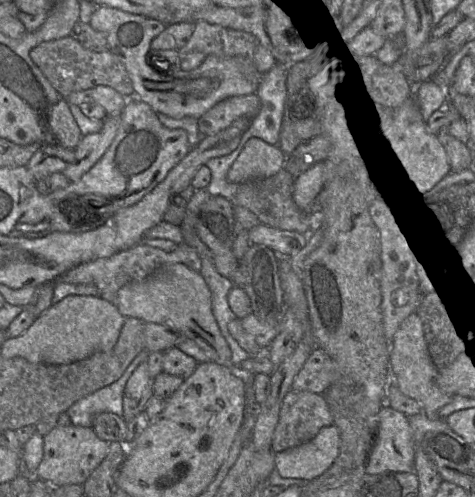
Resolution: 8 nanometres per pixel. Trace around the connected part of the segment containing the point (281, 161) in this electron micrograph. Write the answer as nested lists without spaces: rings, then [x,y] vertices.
[[[252,138],[233,162],[227,179],[232,183],[242,184],[252,179],[268,178],[285,168],[286,157],[278,145]]]

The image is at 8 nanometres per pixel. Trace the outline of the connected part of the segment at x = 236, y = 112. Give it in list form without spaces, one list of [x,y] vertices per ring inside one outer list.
[[[256,93],[229,97],[198,118],[199,132],[204,137],[213,136],[240,117],[253,119],[259,113],[260,106],[261,101]]]

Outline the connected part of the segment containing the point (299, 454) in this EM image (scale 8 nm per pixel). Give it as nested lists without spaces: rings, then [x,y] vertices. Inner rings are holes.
[[[334,424],[323,427],[310,441],[275,453],[275,469],[283,478],[311,481],[330,468],[339,447],[338,428]]]

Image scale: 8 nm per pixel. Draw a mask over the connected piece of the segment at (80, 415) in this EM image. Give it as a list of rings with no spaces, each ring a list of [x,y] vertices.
[[[142,350],[125,368],[118,380],[81,398],[69,407],[66,412],[70,418],[70,424],[91,427],[94,418],[101,413],[116,415],[120,418],[123,387],[129,378],[129,375],[138,364],[145,361],[145,358],[149,353],[151,352]]]

